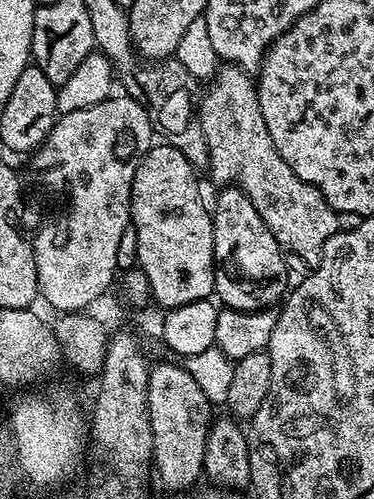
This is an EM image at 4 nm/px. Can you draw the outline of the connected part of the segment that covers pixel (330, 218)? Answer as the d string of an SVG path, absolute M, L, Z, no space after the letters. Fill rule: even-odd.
M233 65L219 66L210 85L210 92L203 99L201 96L196 103L196 118L206 142L208 172L218 185L233 184L247 195L252 205L256 205L256 213L260 213L264 225L268 225L276 237L283 253L290 257L295 255L302 263L317 264L322 255L322 246L339 230L338 212L331 209L320 189L300 181L300 177L288 169L288 161L276 153L276 145L272 145L272 137L268 137L268 125L264 125L264 113L260 113L255 80L247 72Z

